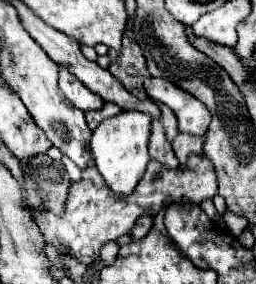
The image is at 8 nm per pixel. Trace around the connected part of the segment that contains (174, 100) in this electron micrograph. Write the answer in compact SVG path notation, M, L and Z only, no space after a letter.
M154 77L144 81L144 89L148 97L168 105L174 111L180 133L206 135L206 129L210 125L210 111L196 97L184 93L180 87L176 87L170 81Z

